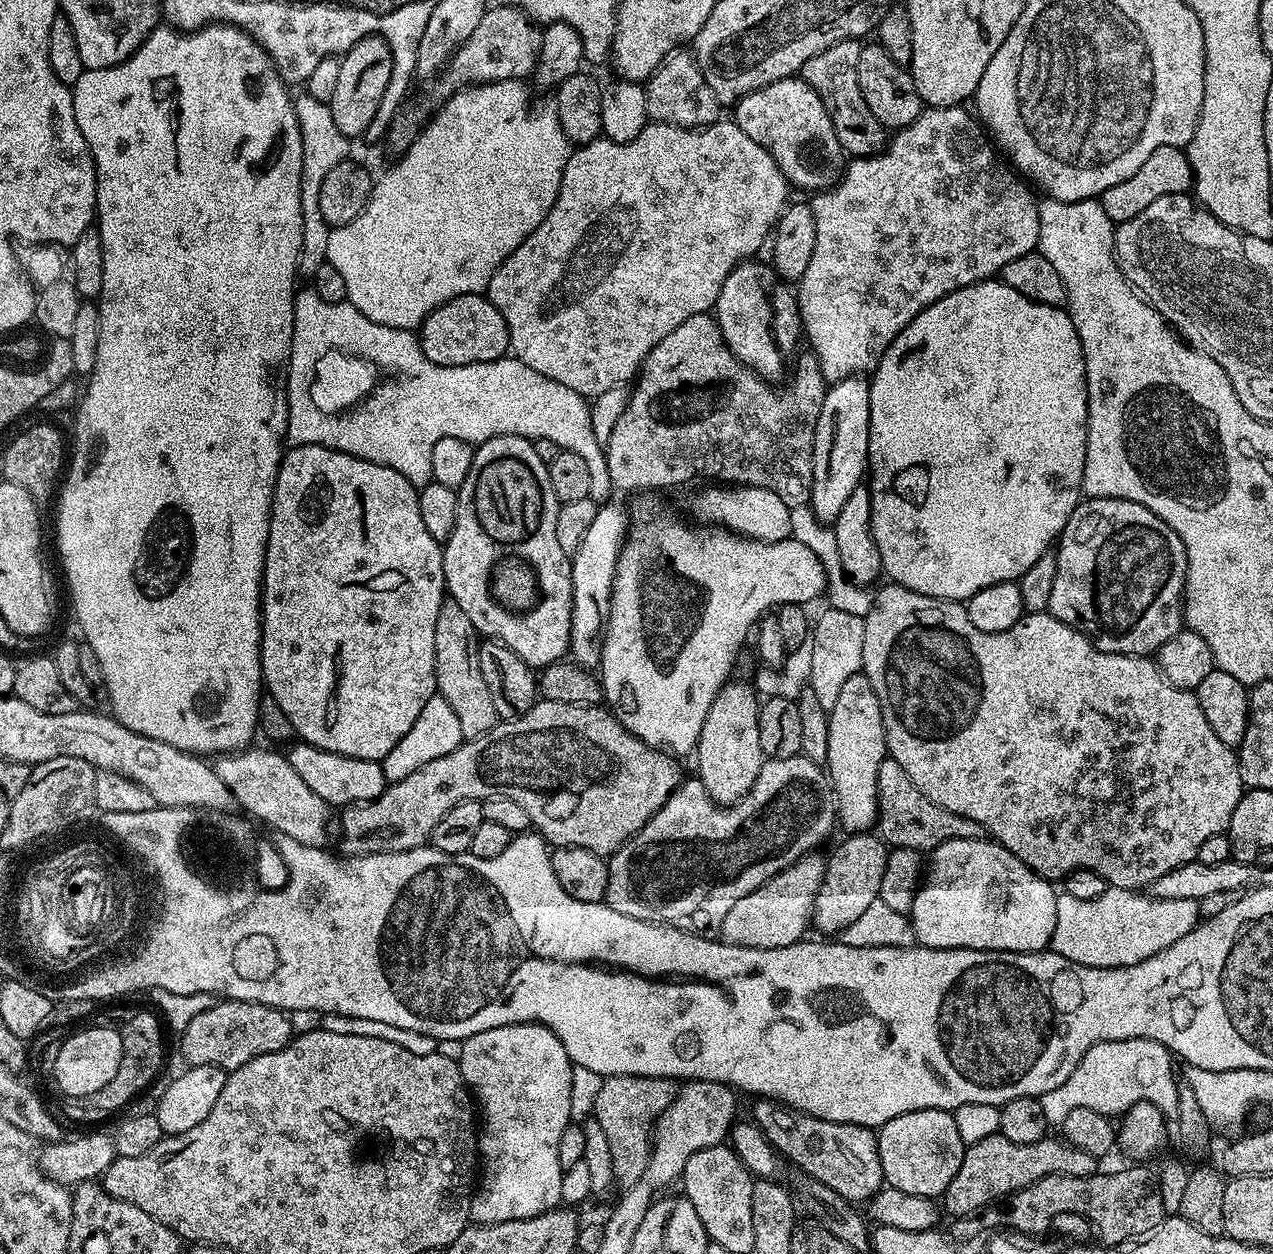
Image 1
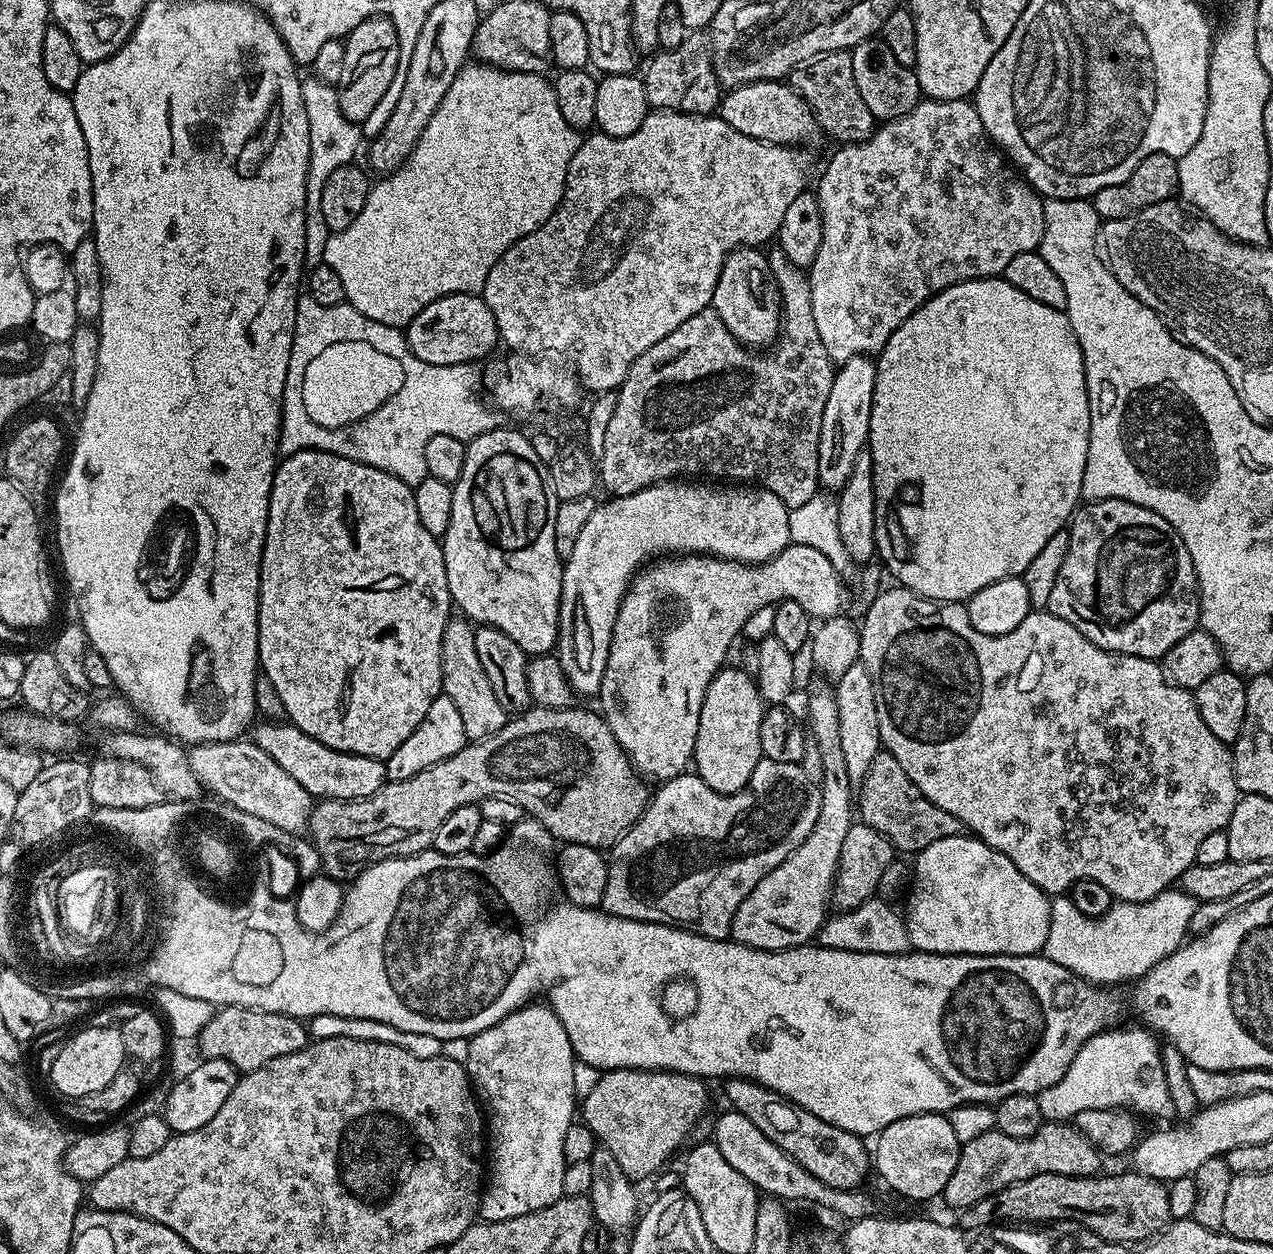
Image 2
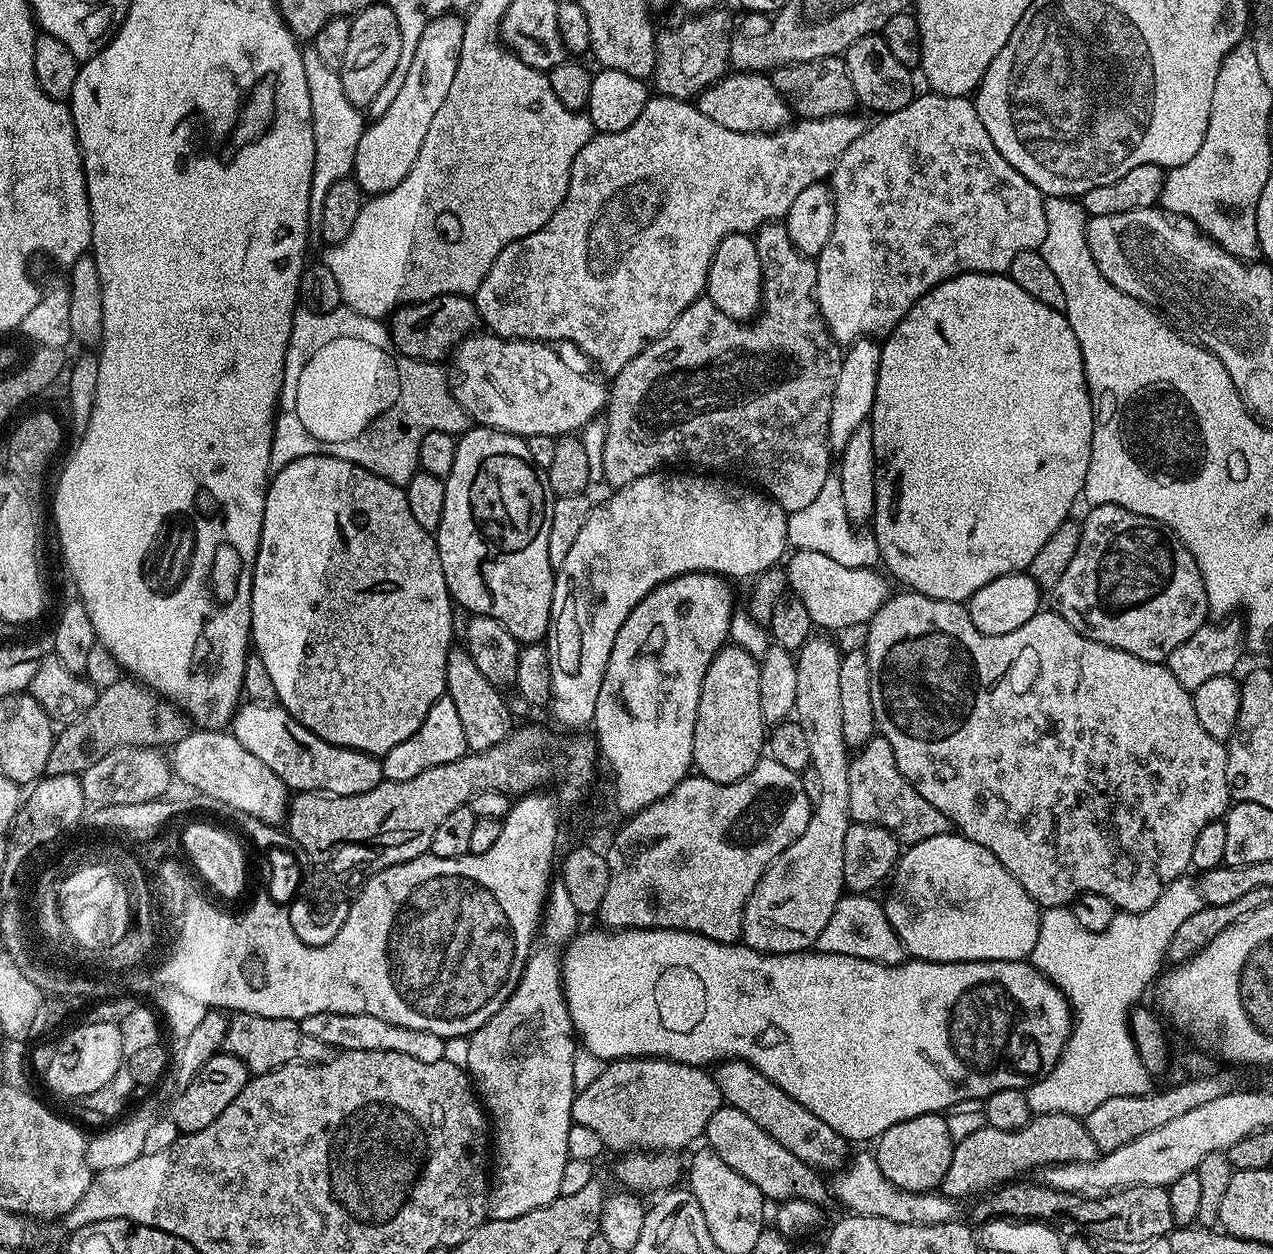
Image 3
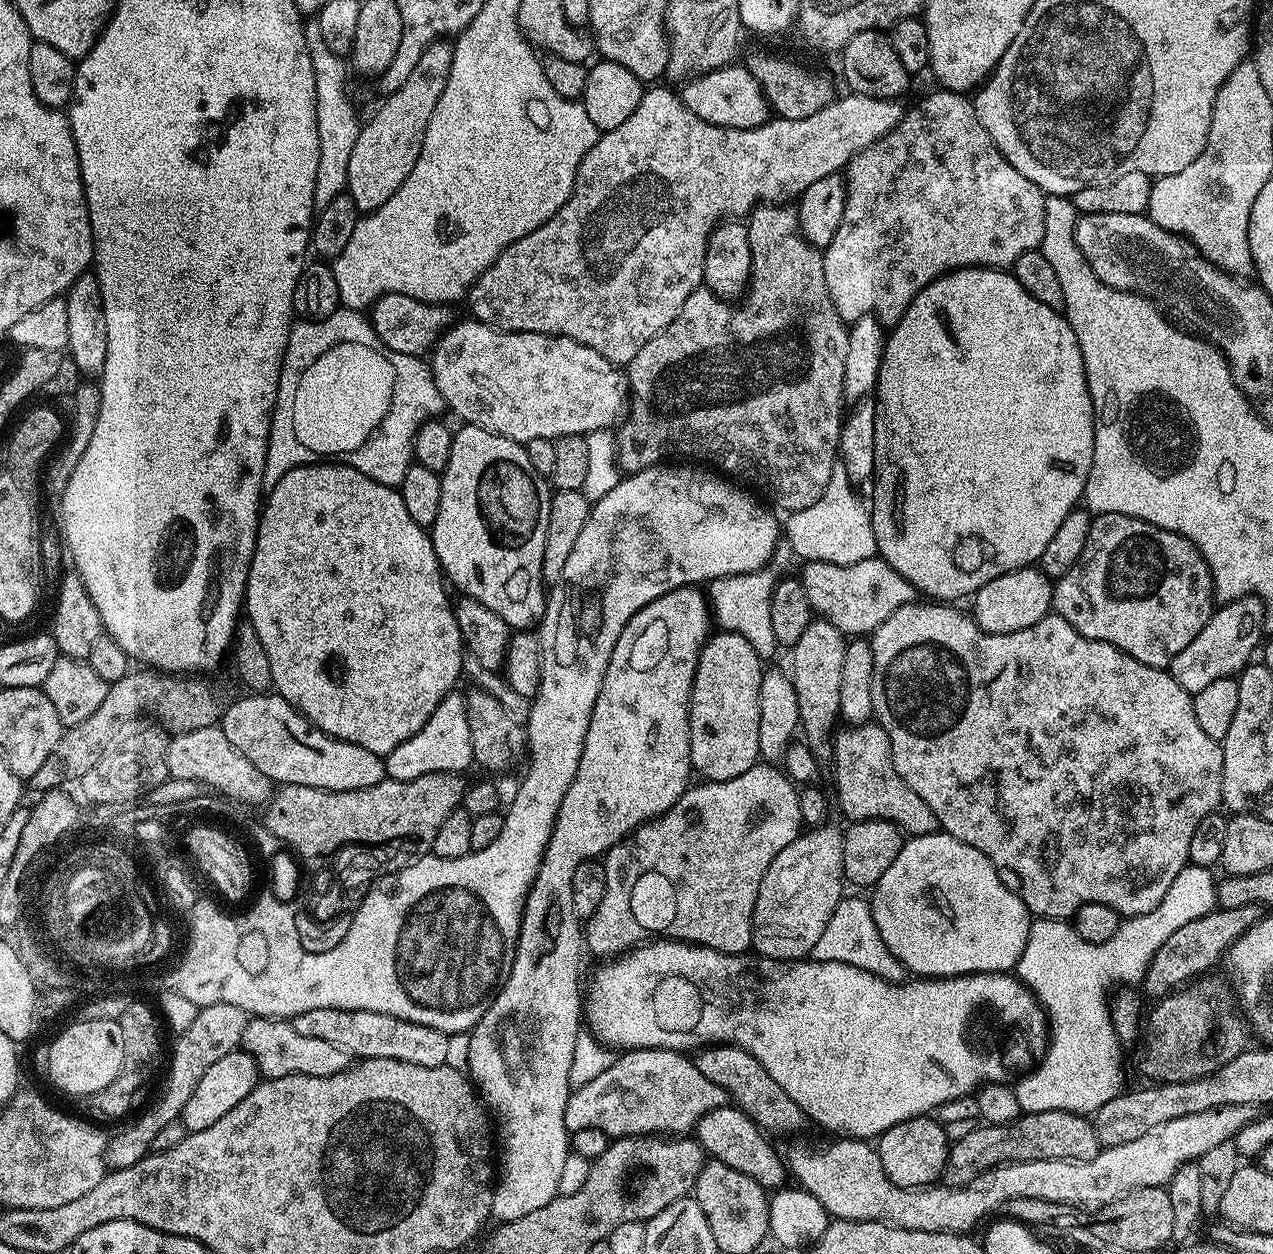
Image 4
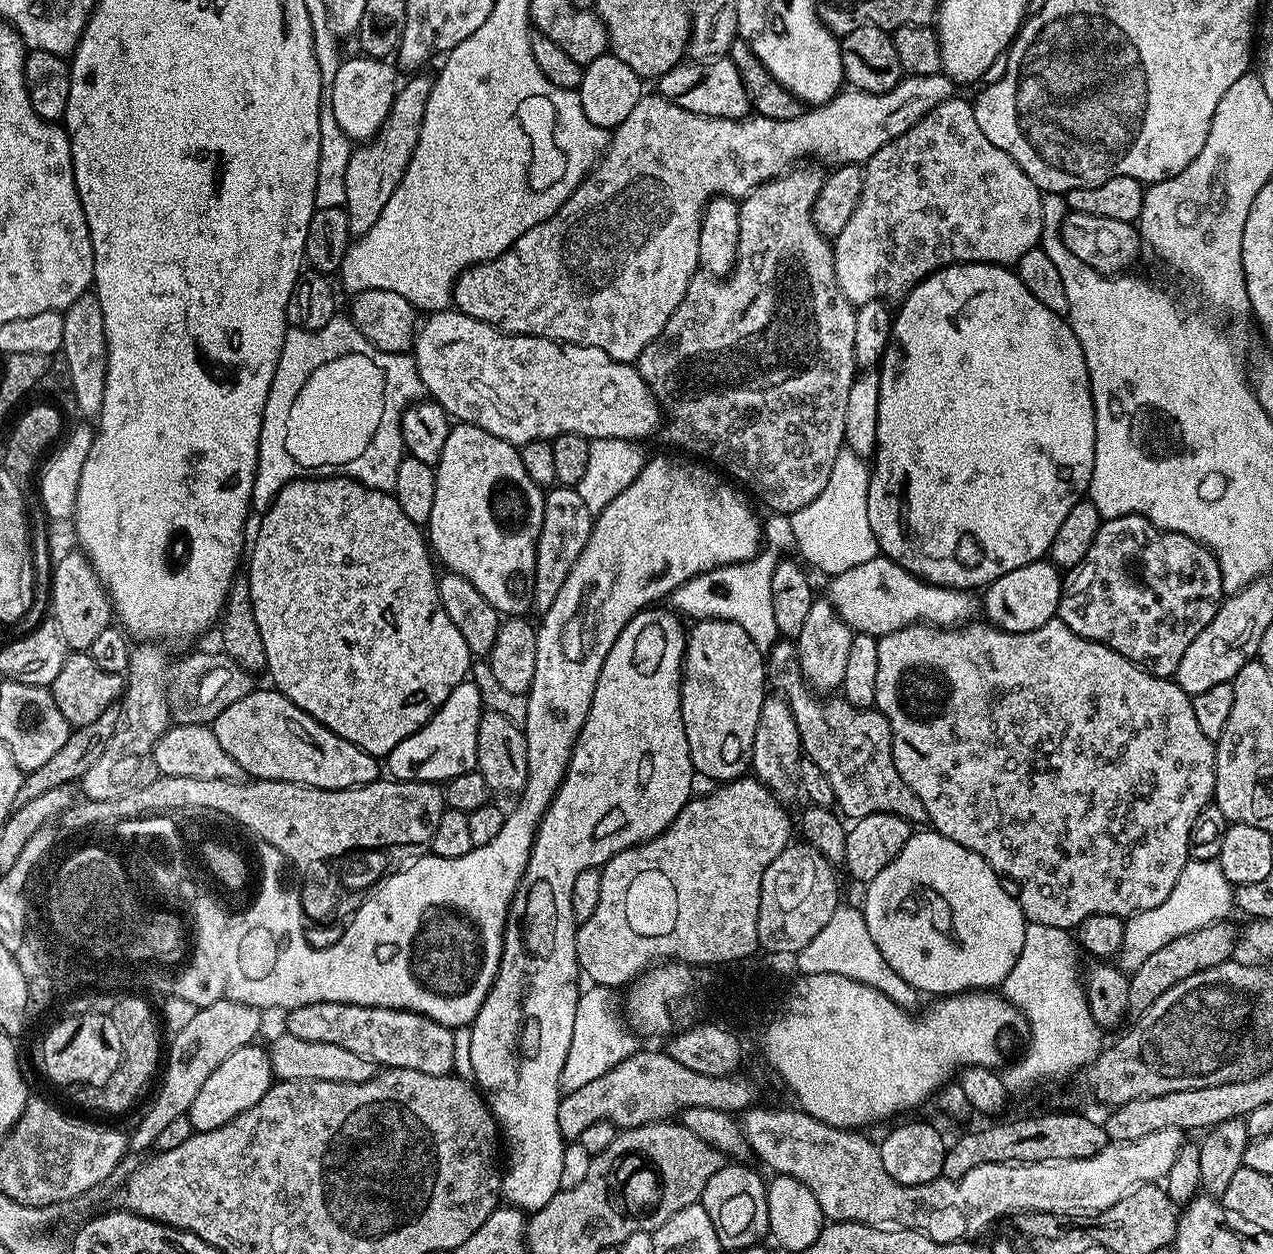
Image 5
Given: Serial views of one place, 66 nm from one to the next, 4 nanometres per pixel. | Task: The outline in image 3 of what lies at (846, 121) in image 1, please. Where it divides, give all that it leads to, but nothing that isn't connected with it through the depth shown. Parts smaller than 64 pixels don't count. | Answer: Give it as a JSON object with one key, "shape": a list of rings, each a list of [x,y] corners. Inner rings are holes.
{"shape":[[[823,56],[821,60],[788,64],[771,73],[774,90],[786,101],[797,117],[805,120],[821,120],[827,116],[842,116],[853,111],[858,101],[850,74],[840,56]]]}

